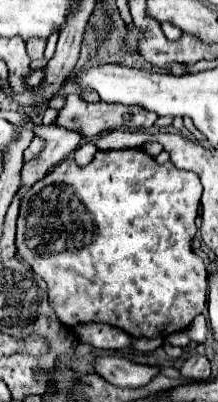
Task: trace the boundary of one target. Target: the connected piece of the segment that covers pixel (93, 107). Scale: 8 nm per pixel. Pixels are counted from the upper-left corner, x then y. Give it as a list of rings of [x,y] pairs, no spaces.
[[[67,94],[67,104],[57,116],[57,124],[65,128],[77,128],[87,138],[93,138],[105,130],[115,130],[115,128],[149,130],[153,128],[155,120],[157,114],[145,108],[109,104],[101,100],[97,104],[89,104],[83,102],[77,94]]]

